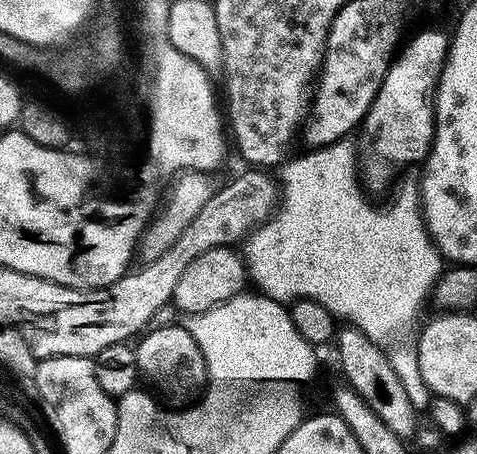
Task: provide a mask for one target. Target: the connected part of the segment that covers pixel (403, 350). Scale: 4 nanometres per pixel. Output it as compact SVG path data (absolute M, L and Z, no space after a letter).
M346 138L322 148L305 150L302 156L294 155L276 169L275 179L279 185L277 211L244 241L245 271L252 287L254 284L257 287L254 289L260 295L282 302L319 302L336 319L357 328L377 345L384 347L385 356L398 375L407 398L410 398L412 408L421 414L428 411L433 395L420 373L417 316L430 299L435 282L441 277L443 257L425 228L418 185L398 183L393 201L376 208L363 191L359 164L357 168L358 149L355 144L353 149L351 141Z

